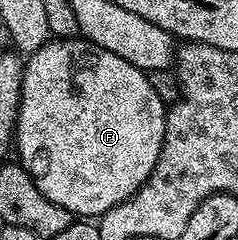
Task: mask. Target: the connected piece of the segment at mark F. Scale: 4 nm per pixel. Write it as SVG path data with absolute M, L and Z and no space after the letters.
M81 36L50 39L34 53L25 58L22 70L22 98L18 112L18 128L16 130L16 153L19 153L20 163L30 172L30 178L44 191L52 203L64 207L78 219L97 219L107 213L112 207L124 203L138 188L150 178L156 167L156 159L160 159L162 144L166 138L167 102L162 102L160 94L154 90L147 74L141 69L132 67L128 59L120 59L120 55L112 55L104 51L104 47L96 47Z

